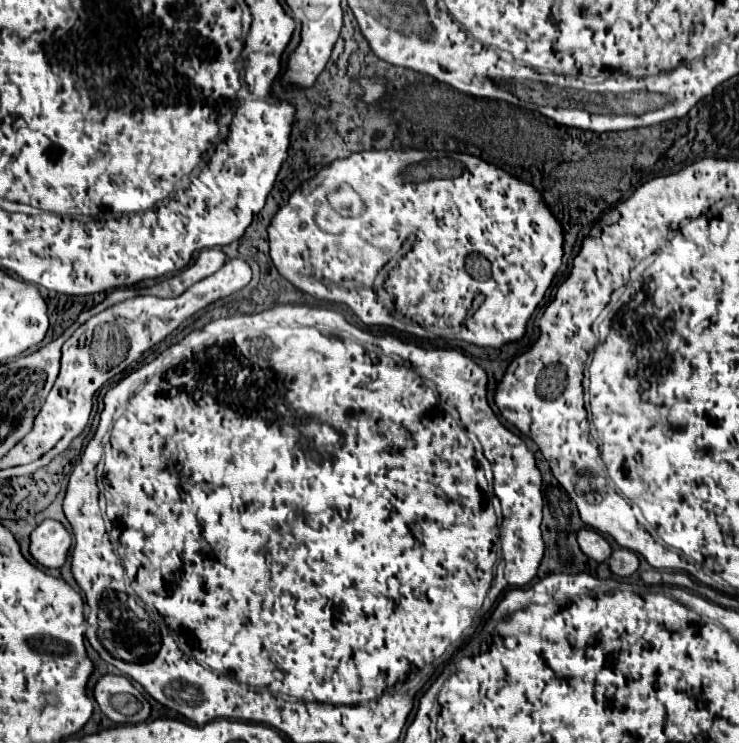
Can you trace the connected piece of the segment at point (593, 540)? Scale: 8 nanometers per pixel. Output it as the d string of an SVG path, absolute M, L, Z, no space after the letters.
M583 528L583 530L577 534L577 540L579 540L581 550L583 550L589 558L593 558L593 560L597 560L597 562L605 562L605 560L609 558L609 554L613 552L613 550L611 550L611 544L609 544L599 532L595 532L595 530L591 530L591 528Z

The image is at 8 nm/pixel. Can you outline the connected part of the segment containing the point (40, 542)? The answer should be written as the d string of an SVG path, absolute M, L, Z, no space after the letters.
M43 520L31 534L31 554L45 568L61 568L73 544L73 534L57 520Z

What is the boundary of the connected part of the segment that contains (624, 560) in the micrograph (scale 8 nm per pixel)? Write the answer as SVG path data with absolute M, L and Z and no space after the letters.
M615 550L609 558L609 568L617 576L631 576L639 568L639 558L629 550Z

